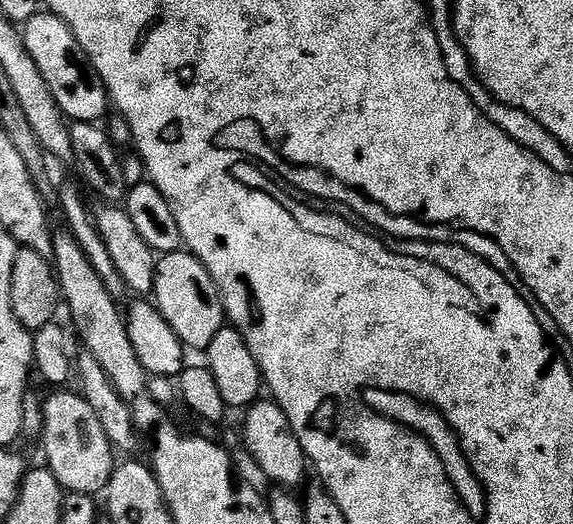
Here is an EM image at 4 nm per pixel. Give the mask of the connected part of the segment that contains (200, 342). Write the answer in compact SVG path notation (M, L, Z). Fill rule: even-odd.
M183 249L161 256L154 278L152 302L159 313L172 325L182 346L205 352L212 339L227 322L226 310L222 308L222 298L218 286L212 281L208 269L189 251Z

